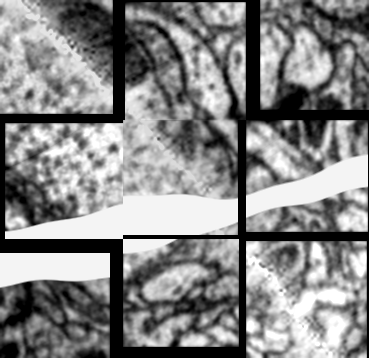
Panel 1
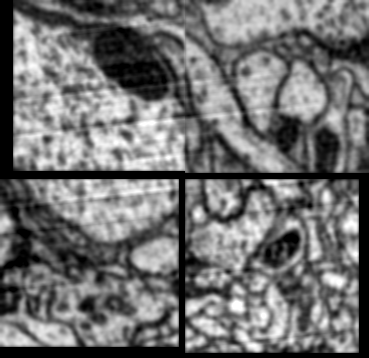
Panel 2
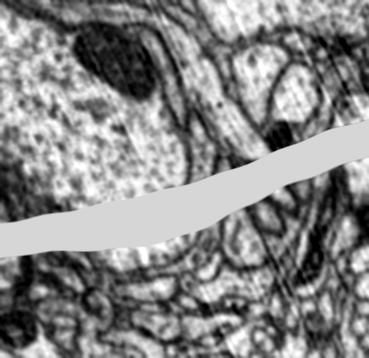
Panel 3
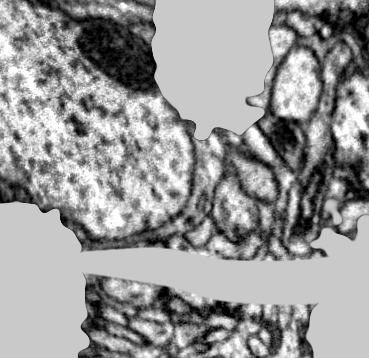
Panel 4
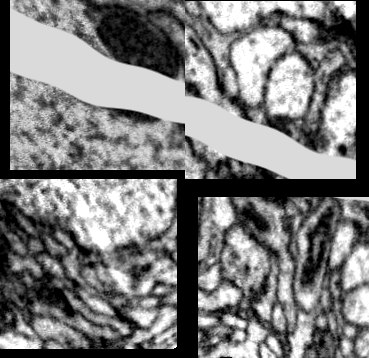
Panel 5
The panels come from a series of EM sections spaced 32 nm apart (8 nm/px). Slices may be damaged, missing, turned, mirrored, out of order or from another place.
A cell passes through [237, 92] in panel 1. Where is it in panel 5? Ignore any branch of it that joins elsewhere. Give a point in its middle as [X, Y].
[252, 57]

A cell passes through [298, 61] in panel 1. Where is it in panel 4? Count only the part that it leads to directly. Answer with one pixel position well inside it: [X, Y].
[297, 87]

